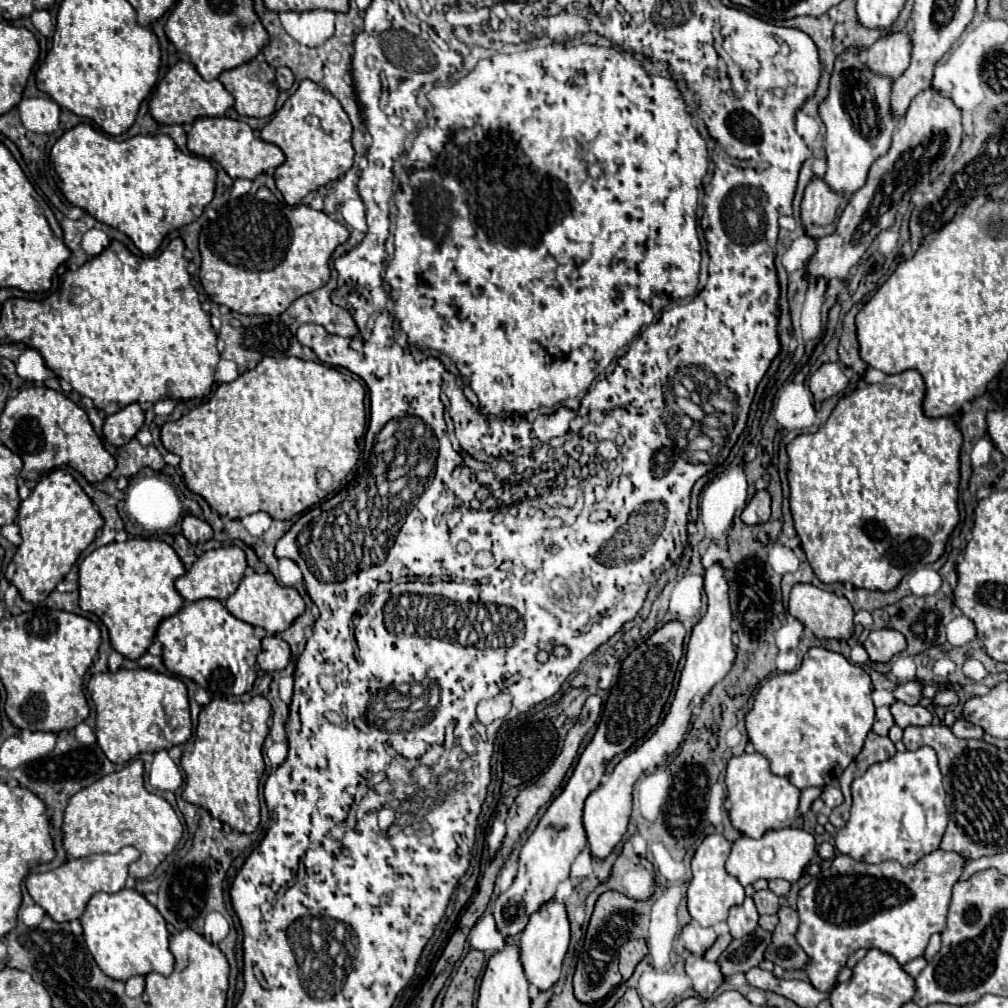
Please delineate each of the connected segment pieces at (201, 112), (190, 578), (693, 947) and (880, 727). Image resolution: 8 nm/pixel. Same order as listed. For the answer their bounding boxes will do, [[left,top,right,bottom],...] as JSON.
[[150,61,232,125],[176,547,246,601],[682,921,716,957],[872,707,894,735]]

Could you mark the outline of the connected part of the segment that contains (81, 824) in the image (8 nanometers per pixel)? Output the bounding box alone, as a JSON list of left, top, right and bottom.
[62,759,182,879]

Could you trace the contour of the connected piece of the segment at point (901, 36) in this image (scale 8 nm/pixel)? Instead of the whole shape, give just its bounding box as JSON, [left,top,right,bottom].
[866,31,912,79]

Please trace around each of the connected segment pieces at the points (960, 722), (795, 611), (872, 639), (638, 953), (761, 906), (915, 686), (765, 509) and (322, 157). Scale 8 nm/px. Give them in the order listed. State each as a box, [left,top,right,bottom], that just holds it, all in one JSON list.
[[952,719,984,739],[788,585,854,639],[864,629,906,663],[620,939,648,979],[754,889,780,915],[892,681,920,705],[740,491,770,525],[260,79,354,205]]

